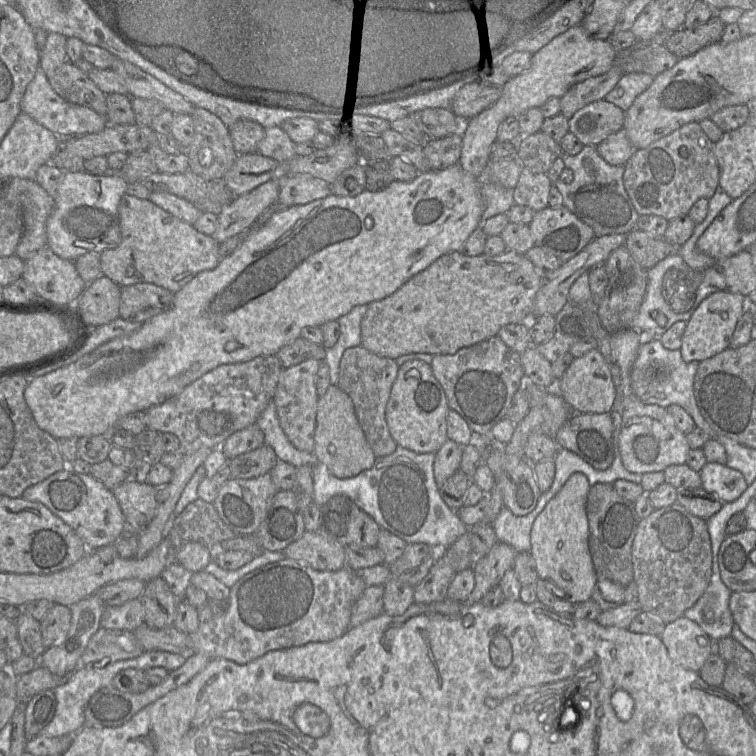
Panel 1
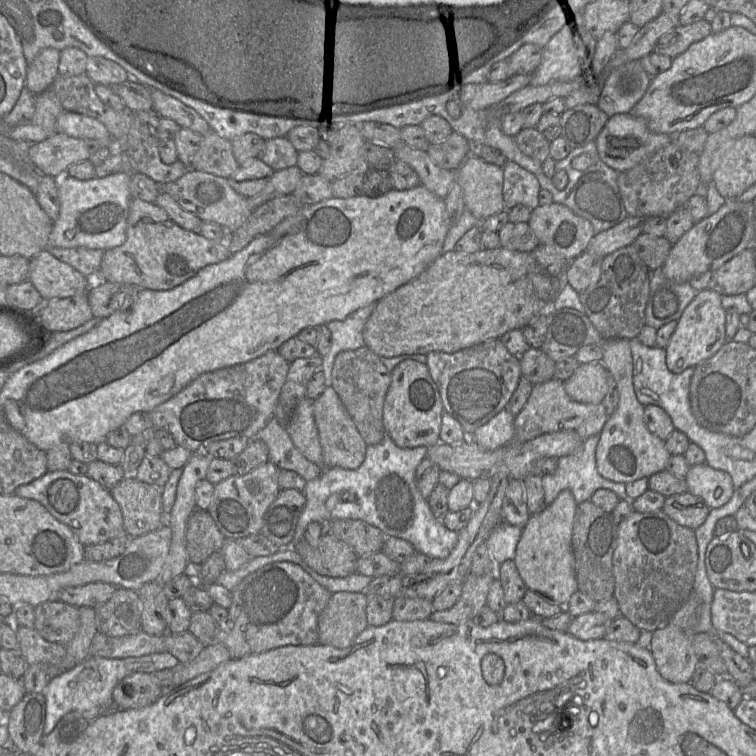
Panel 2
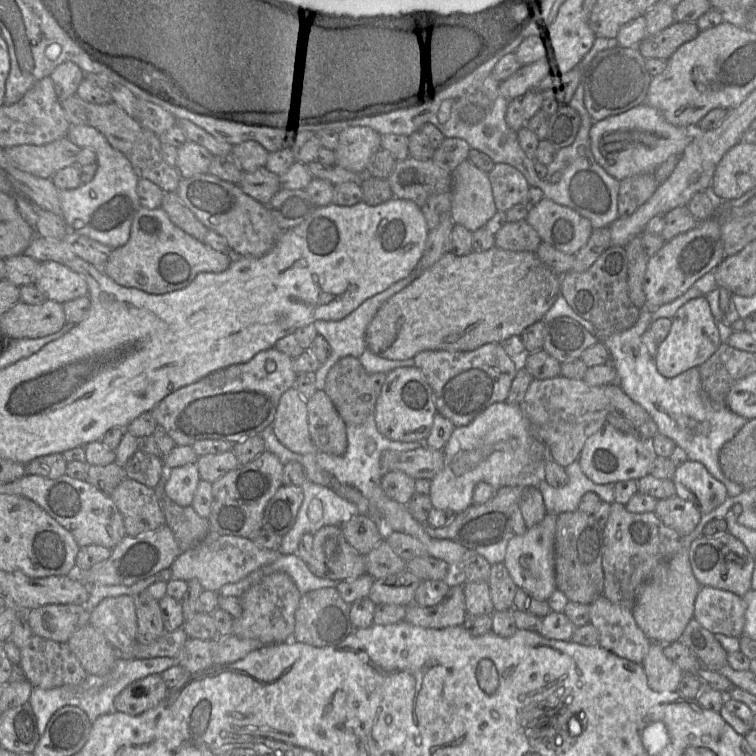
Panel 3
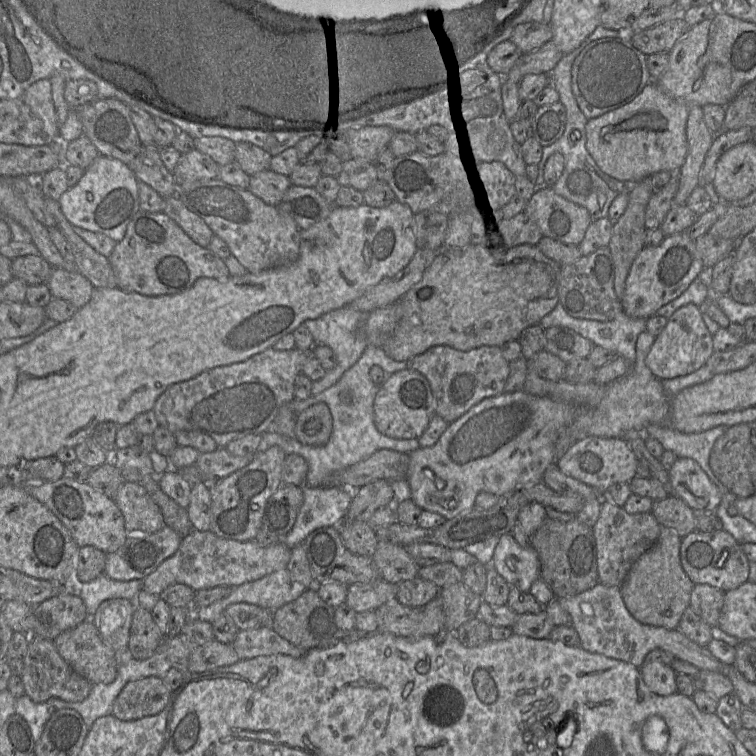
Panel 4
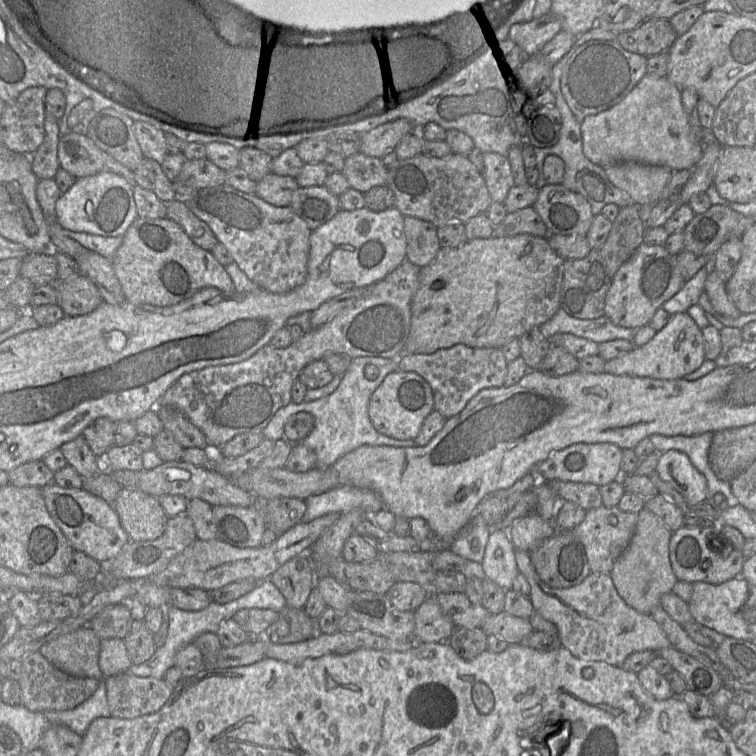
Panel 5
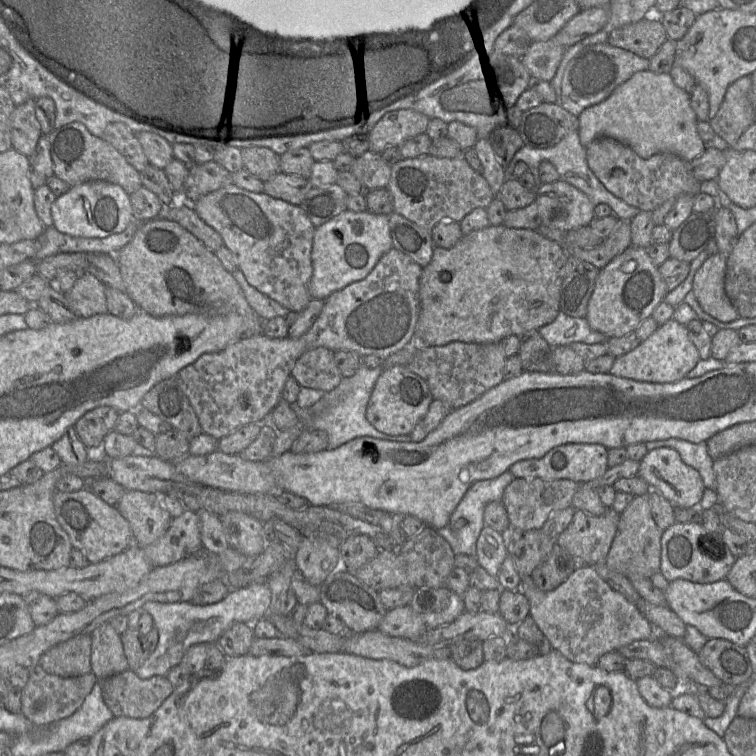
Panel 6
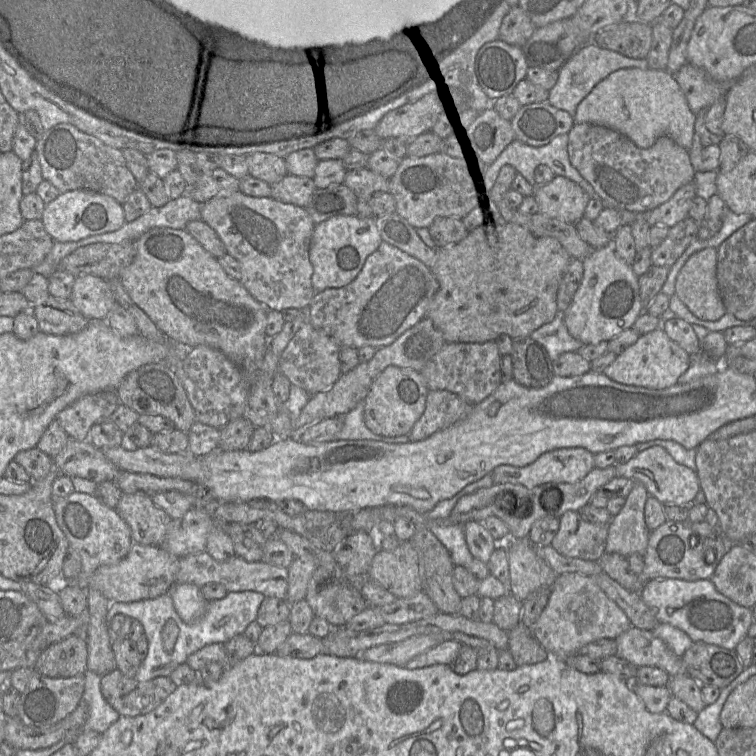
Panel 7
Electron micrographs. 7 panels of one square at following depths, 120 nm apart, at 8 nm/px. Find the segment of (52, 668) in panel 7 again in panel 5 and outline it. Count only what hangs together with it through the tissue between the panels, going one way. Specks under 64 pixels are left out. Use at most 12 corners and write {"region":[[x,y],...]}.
{"region":[[86,625],[38,651],[71,676],[102,681],[101,639]]}

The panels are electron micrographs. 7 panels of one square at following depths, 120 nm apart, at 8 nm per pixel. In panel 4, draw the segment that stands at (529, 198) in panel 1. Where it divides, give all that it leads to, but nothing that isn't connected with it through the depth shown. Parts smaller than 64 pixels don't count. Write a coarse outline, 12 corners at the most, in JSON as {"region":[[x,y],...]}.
{"region":[[500,161],[474,174],[484,206],[501,208],[516,194],[516,177]]}

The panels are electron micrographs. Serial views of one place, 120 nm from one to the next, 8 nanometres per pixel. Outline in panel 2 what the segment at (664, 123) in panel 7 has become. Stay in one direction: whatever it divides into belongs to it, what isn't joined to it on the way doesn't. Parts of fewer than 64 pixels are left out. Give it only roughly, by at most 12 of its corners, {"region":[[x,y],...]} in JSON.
{"region":[[631,113],[609,117],[595,139],[601,161],[619,173],[673,137]]}

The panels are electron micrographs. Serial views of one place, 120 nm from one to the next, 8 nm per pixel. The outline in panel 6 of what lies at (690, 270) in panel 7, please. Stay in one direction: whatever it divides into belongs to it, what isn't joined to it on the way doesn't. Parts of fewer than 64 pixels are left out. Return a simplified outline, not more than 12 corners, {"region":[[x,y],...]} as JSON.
{"region":[[718,252],[691,288],[704,312],[724,323],[741,318],[725,293],[726,258]]}

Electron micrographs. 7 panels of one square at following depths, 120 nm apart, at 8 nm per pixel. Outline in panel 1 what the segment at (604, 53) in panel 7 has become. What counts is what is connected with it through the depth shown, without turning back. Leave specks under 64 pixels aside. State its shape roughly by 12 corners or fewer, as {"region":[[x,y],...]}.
{"region":[[645,73],[623,74],[603,100],[626,112],[652,84]]}

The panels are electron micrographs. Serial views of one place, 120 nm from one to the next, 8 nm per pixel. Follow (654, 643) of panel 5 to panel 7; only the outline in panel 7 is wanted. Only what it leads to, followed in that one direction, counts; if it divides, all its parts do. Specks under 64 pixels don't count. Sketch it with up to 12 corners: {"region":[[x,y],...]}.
{"region":[[591,576],[557,577],[530,627],[550,658],[632,627]]}

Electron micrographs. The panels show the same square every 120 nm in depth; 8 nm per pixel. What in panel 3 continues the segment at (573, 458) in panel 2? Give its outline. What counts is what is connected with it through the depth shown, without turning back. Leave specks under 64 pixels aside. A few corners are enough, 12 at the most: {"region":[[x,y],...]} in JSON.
{"region":[[578,460],[566,466],[562,487],[536,477],[547,513],[576,511],[588,492],[615,502],[614,484],[594,483]]}

